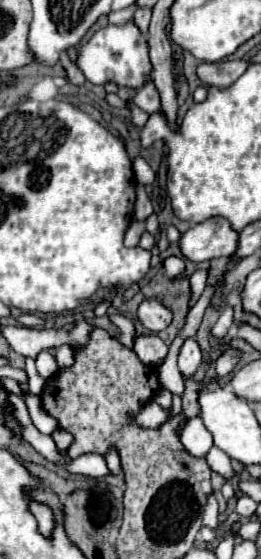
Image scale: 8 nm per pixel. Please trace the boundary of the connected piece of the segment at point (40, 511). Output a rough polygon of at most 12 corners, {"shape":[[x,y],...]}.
{"shape":[[29,500],[39,534],[53,538],[55,512],[49,504]]}

